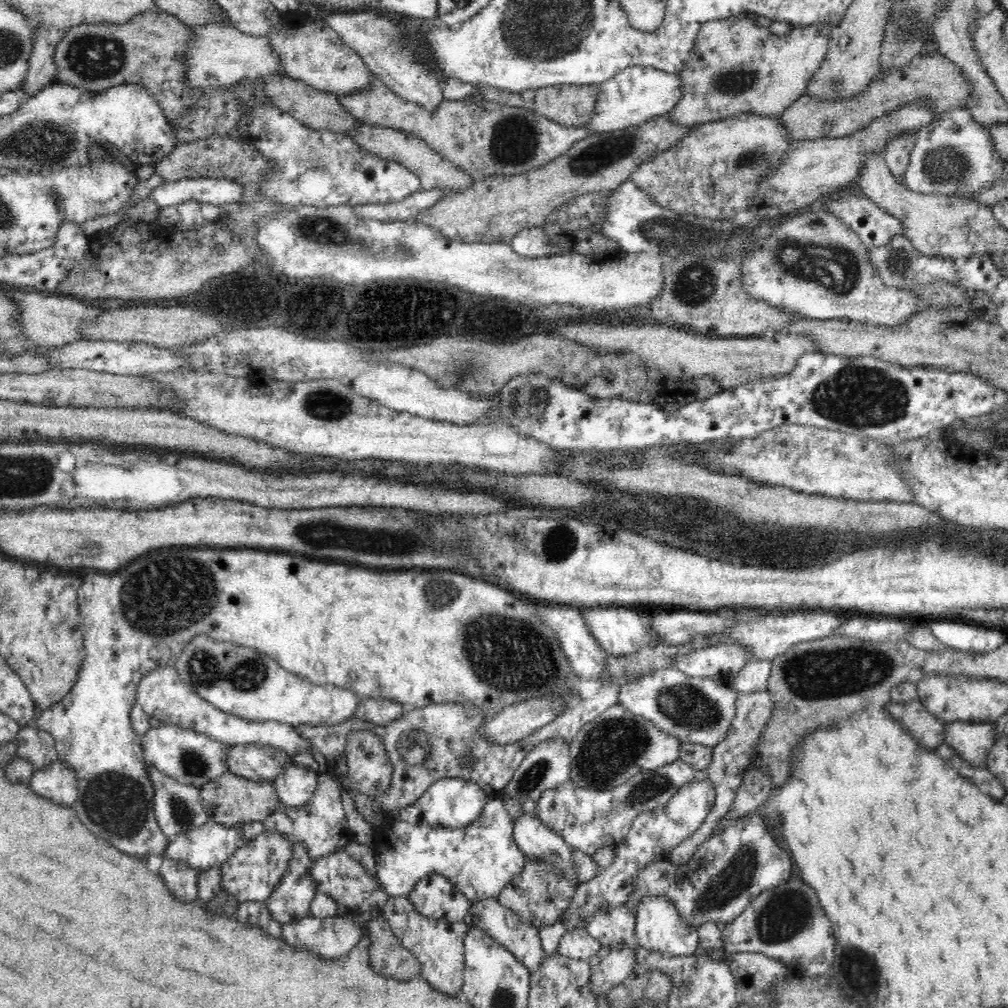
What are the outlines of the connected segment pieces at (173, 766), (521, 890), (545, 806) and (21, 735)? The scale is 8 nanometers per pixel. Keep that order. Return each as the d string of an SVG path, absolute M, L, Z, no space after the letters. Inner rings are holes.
M160 723L157 728L150 728L140 743L143 746L143 759L147 765L156 767L183 784L202 789L208 782L216 781L228 773L226 758L230 745L194 732L192 729L180 728L176 724Z
M528 858L522 872L516 874L512 882L502 889L498 899L504 908L516 913L526 924L536 927L550 926L559 920L571 904L577 886L578 882L569 882L555 864Z
M678 759L656 770L639 772L625 784L604 792L584 789L567 781L553 790L546 790L532 814L560 834L568 847L592 856L604 846L620 845L639 814L664 807L680 788L692 784L692 780L704 780L708 776L707 770L696 770Z
M24 726L18 731L16 757L27 760L35 770L54 764L57 758L54 737L45 730Z

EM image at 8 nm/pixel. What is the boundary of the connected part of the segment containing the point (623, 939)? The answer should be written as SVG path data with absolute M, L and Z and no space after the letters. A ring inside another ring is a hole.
M624 905L614 909L603 909L588 920L587 931L592 938L600 941L602 947L625 946L634 948L636 916Z

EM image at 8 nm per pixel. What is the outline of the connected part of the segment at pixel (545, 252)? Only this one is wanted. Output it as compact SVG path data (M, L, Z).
M532 227L520 230L520 232L511 238L509 245L513 251L520 256L538 258L562 255L571 250L560 250L547 236L541 227Z

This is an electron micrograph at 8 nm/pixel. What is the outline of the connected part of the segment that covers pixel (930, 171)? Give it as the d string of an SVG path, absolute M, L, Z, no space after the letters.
M954 107L934 117L918 132L909 166L904 172L904 186L920 194L978 194L988 190L1004 176L1006 161L994 151L994 143L986 127L974 120L970 109Z

